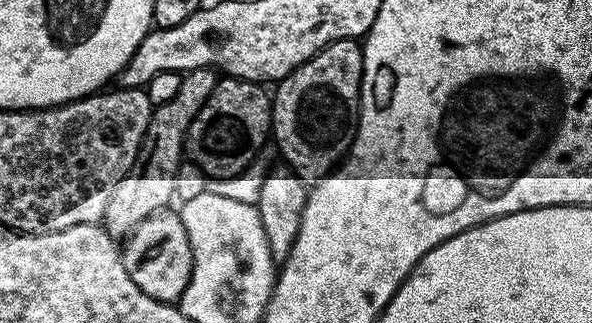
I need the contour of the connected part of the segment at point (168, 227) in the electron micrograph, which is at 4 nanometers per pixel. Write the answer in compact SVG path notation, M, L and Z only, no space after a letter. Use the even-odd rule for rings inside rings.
M169 208L159 210L134 228L132 234L124 239L121 259L127 268L127 276L131 276L131 280L147 292L147 296L160 302L177 304L191 280L193 253L180 213L173 211L172 214L171 211Z

